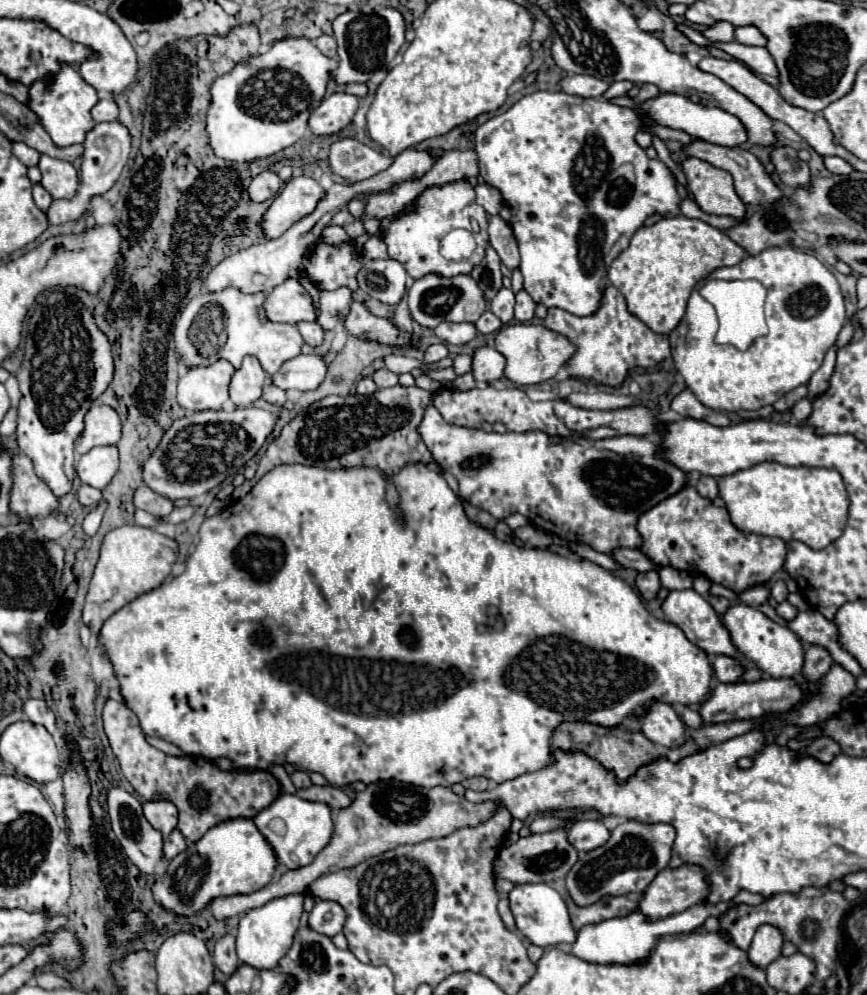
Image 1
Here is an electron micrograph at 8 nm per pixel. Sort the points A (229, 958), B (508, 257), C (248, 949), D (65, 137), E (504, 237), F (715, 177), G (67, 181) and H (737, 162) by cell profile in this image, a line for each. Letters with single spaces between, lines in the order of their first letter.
A
B E
C
D
F
G
H

